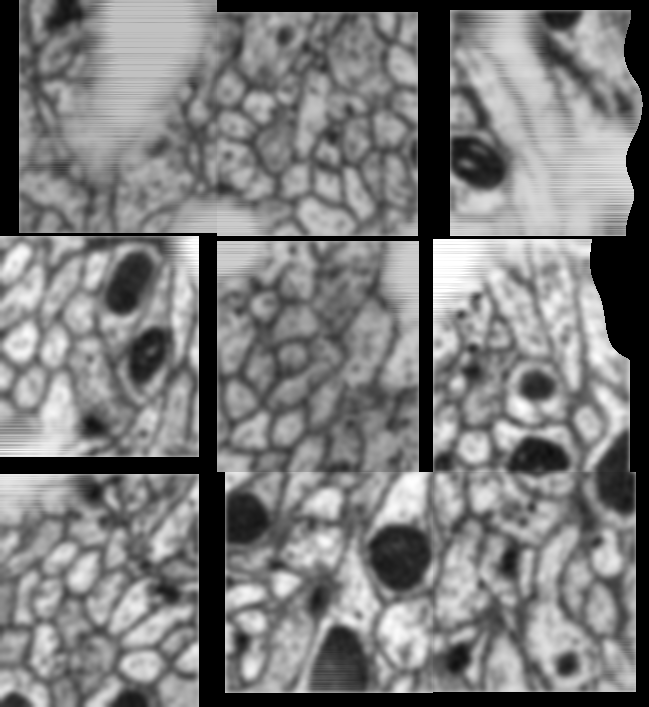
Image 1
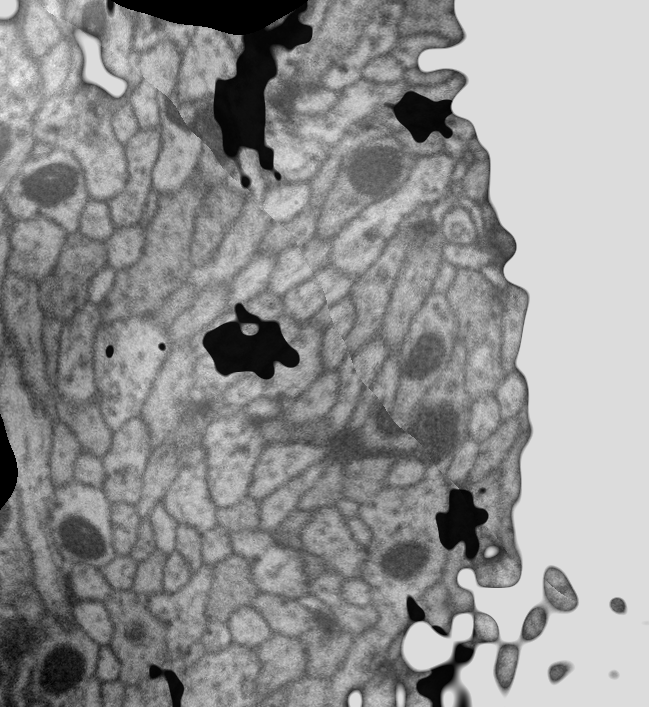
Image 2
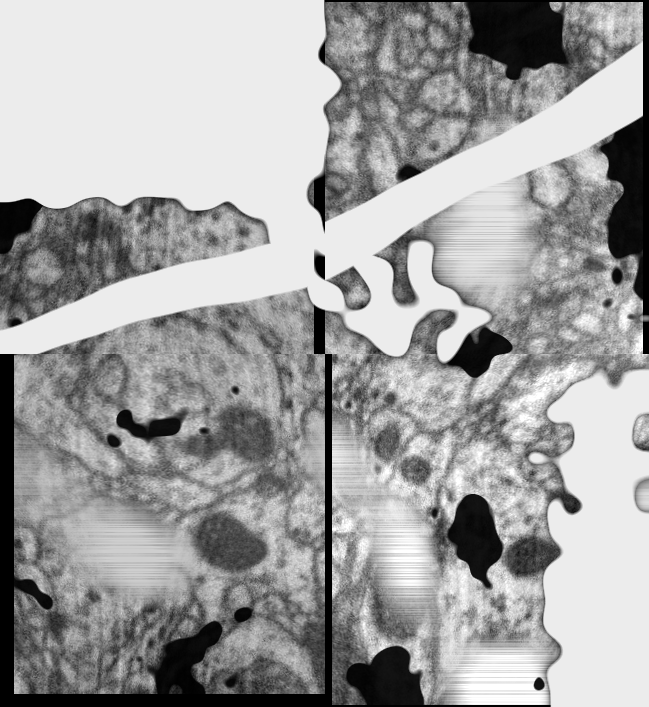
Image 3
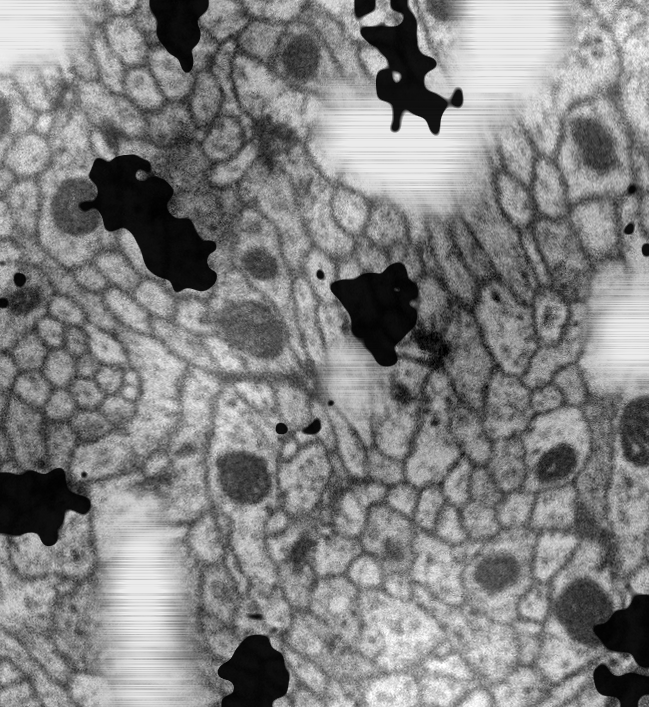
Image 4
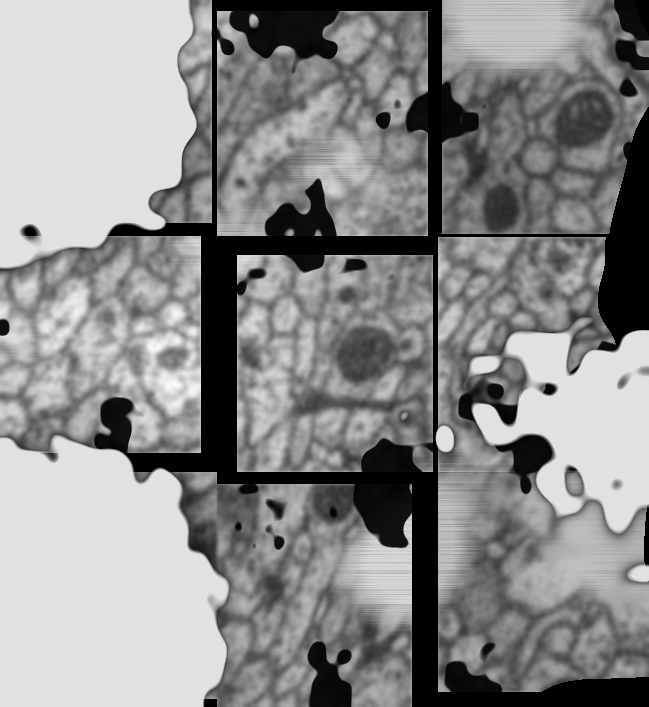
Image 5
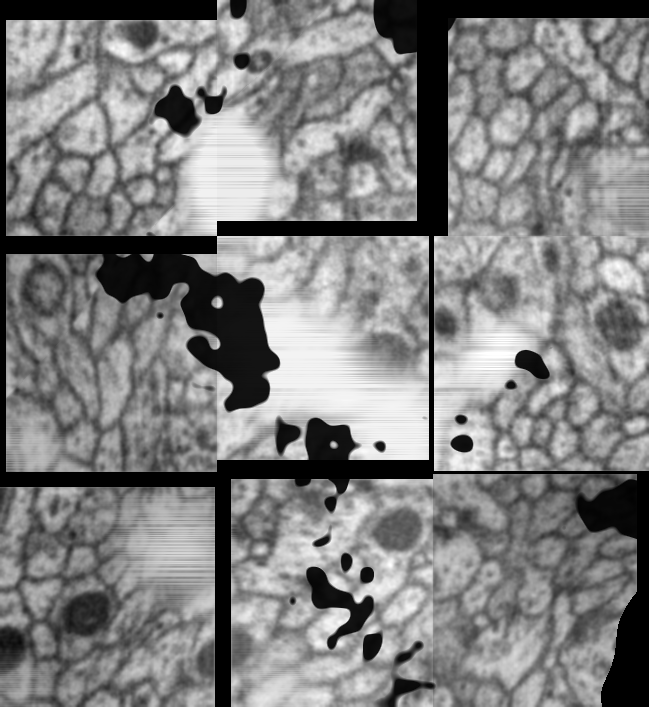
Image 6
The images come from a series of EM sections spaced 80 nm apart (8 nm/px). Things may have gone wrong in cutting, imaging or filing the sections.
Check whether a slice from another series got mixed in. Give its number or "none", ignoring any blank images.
3

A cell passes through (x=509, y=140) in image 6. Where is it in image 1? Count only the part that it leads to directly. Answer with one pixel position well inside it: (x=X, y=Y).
(x=49, y=594)

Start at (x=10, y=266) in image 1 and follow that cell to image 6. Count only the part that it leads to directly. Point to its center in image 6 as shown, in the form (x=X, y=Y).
(x=549, y=390)

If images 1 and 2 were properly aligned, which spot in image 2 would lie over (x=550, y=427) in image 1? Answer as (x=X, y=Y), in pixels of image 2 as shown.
(x=27, y=217)

